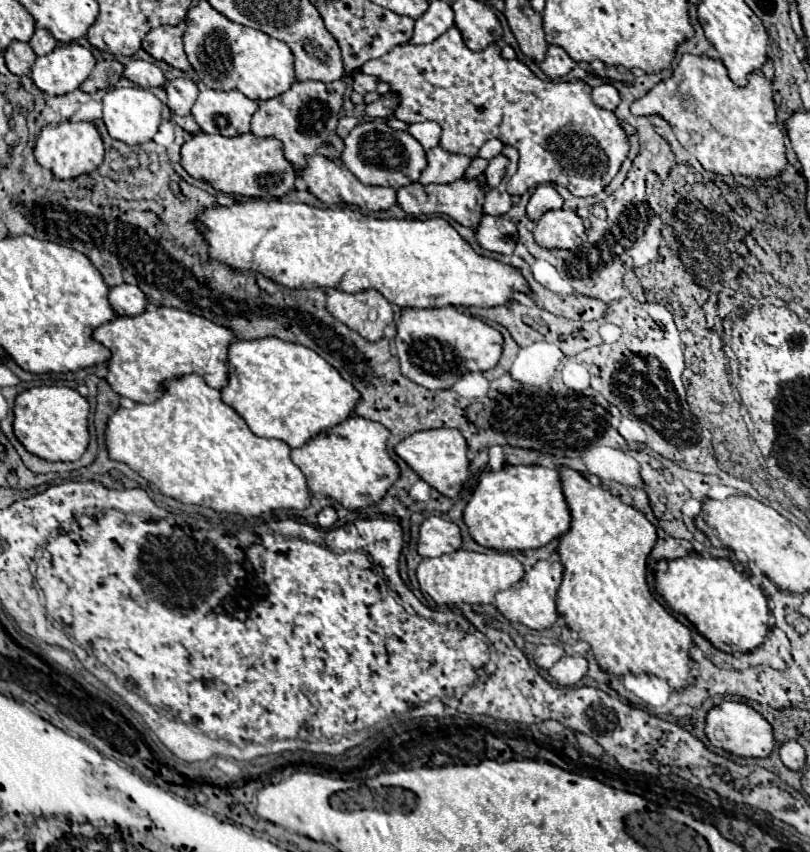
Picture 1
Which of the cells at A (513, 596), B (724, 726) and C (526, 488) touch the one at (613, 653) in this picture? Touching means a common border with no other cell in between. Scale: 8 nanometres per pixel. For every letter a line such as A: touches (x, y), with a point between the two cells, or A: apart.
A: touches (559, 587)
B: apart
C: touches (565, 502)

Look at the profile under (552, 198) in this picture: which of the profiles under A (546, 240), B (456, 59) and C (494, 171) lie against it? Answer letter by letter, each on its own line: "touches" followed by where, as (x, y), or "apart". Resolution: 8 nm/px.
A: touches (545, 212)
B: touches (543, 183)
C: apart

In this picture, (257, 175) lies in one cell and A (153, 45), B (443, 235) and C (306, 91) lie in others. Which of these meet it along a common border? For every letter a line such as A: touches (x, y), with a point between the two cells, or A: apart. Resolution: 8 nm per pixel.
A: apart
B: touches (259, 198)
C: touches (281, 149)

